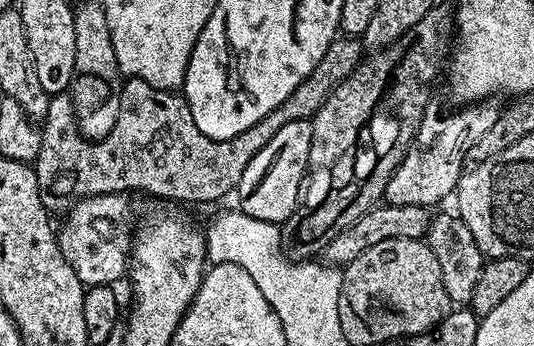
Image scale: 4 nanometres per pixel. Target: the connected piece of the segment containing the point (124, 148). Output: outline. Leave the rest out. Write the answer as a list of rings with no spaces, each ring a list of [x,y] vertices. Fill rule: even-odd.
[[[338,38],[333,40],[331,46],[327,46],[327,54],[323,54],[319,66],[315,66],[315,70],[311,70],[311,74],[307,74],[307,78],[303,78],[303,82],[299,82],[299,86],[295,86],[295,90],[291,94],[287,94],[287,98],[283,98],[283,102],[279,102],[279,106],[275,106],[275,110],[271,110],[271,114],[263,114],[263,118],[259,118],[259,122],[255,122],[255,126],[251,126],[247,130],[235,134],[235,138],[227,138],[226,140],[212,140],[201,133],[199,126],[195,126],[195,118],[191,118],[191,110],[189,109],[189,104],[185,101],[184,95],[178,94],[173,90],[156,88],[142,80],[129,78],[122,83],[119,118],[115,122],[111,134],[107,134],[102,140],[96,142],[86,140],[77,131],[77,119],[73,117],[72,99],[65,94],[50,95],[49,105],[47,106],[47,118],[39,130],[41,133],[41,145],[39,146],[39,158],[35,162],[35,171],[37,181],[39,182],[39,198],[43,202],[45,209],[51,214],[57,214],[57,212],[61,212],[60,214],[68,213],[69,209],[78,200],[86,200],[88,196],[116,196],[118,194],[130,194],[129,192],[146,192],[147,195],[158,196],[161,200],[182,200],[185,204],[209,204],[212,200],[221,200],[228,192],[230,195],[236,189],[238,182],[243,178],[243,170],[247,170],[247,165],[251,162],[251,158],[255,158],[255,154],[259,154],[259,150],[263,150],[263,146],[267,146],[267,142],[271,142],[271,138],[275,138],[275,134],[279,134],[279,130],[283,126],[287,126],[287,122],[299,122],[300,120],[312,121],[313,116],[319,110],[319,106],[323,106],[323,102],[327,102],[331,90],[335,90],[335,86],[339,86],[339,82],[346,80],[360,66],[362,59],[363,44],[360,39]]]

